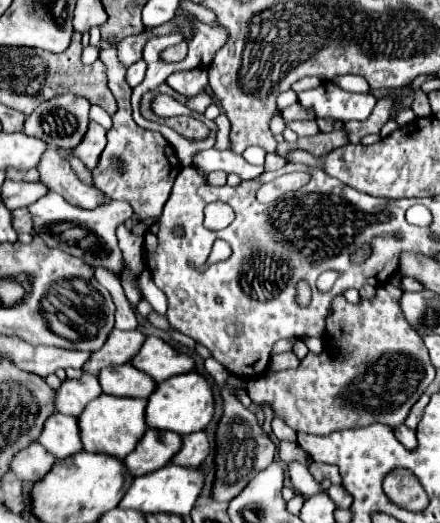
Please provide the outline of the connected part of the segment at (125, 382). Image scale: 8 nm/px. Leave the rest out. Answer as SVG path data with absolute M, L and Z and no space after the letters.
M129 363L121 367L101 369L99 381L103 393L121 395L121 397L149 397L157 387L157 383L147 373Z

